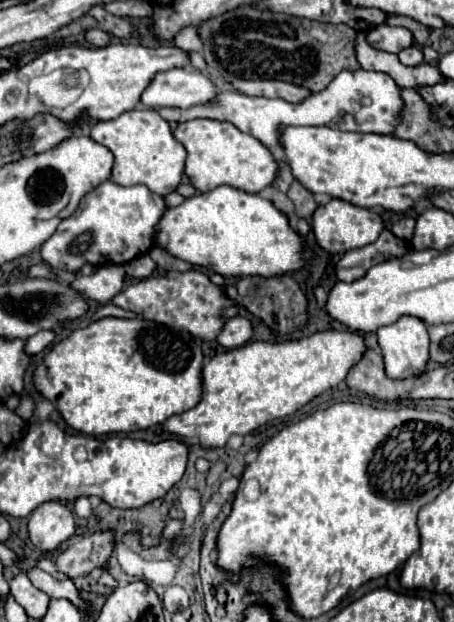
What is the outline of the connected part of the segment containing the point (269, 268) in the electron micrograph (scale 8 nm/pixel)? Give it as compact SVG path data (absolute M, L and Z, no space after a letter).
M220 185L208 193L198 193L190 199L184 199L178 207L168 207L154 227L154 237L156 243L170 255L196 267L212 269L224 277L282 275L296 271L304 261L312 257L304 251L304 239L292 231L292 227L288 225L288 217L282 211L254 193L246 193L228 185Z

